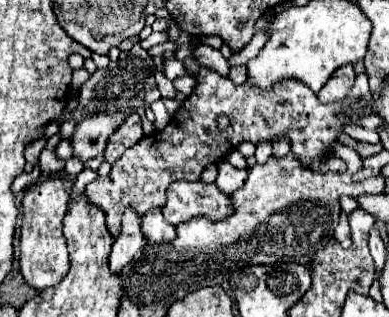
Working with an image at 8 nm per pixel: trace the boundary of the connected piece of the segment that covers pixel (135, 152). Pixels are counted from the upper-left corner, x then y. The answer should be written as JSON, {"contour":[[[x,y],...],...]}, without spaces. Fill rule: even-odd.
{"contour":[[[193,56],[185,58],[185,68],[189,72],[193,72],[197,76],[197,88],[193,90],[193,94],[189,98],[185,98],[185,102],[181,104],[181,108],[173,114],[171,122],[163,128],[153,132],[151,136],[143,136],[135,146],[131,146],[111,168],[111,172],[107,176],[99,176],[95,182],[87,184],[85,188],[85,196],[91,204],[99,206],[105,212],[107,218],[107,230],[113,238],[119,236],[119,226],[123,220],[123,210],[125,208],[133,208],[139,216],[143,216],[147,210],[151,208],[161,208],[165,204],[165,190],[171,182],[175,180],[199,180],[201,170],[207,164],[217,164],[221,160],[225,160],[225,156],[235,150],[241,142],[251,142],[251,144],[275,144],[281,136],[289,138],[291,144],[291,152],[299,158],[299,162],[303,162],[307,168],[315,170],[315,172],[343,172],[345,170],[345,162],[341,158],[335,156],[335,146],[339,144],[339,136],[343,134],[345,124],[351,124],[351,118],[347,116],[347,112],[351,110],[349,100],[343,102],[329,102],[329,104],[321,104],[317,94],[303,86],[303,82],[297,80],[285,80],[275,84],[273,92],[263,92],[259,88],[249,86],[249,82],[235,86],[229,78],[223,78],[221,74],[217,74],[215,70],[203,68],[199,66]],[[219,114],[227,114],[229,116],[229,128],[227,130],[219,130],[215,118]]]}

